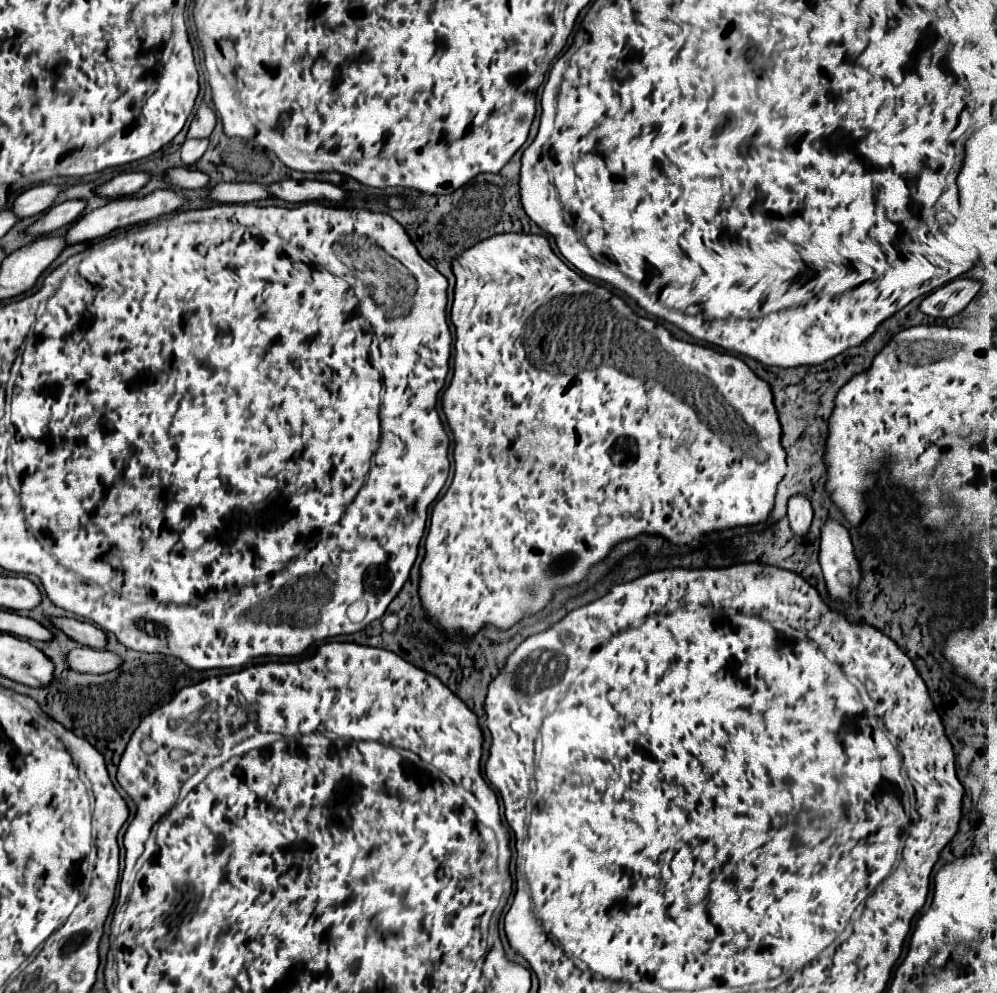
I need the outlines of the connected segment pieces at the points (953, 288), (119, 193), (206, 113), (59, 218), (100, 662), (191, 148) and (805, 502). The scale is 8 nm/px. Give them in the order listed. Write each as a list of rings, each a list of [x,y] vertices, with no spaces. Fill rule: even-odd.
[[[953,279],[947,285],[929,293],[921,301],[919,309],[929,317],[947,319],[963,311],[969,305],[969,301],[977,295],[979,289],[981,289],[981,283],[975,279]]]
[[[123,173],[101,185],[97,191],[105,197],[127,197],[137,193],[151,181],[151,173]]]
[[[201,103],[191,121],[191,129],[189,129],[187,137],[209,137],[213,133],[215,125],[217,125],[217,113],[207,103]]]
[[[71,199],[61,205],[55,205],[47,213],[43,213],[43,217],[35,225],[31,225],[29,231],[39,233],[39,235],[59,231],[61,227],[75,223],[83,215],[85,207],[87,207],[87,199]]]
[[[79,647],[69,651],[67,663],[71,669],[81,673],[109,673],[121,667],[121,655],[111,651],[97,651],[89,647]]]
[[[187,139],[181,147],[181,159],[185,165],[191,165],[195,161],[199,161],[203,157],[203,153],[207,151],[209,139]]]
[[[795,493],[793,497],[789,497],[789,509],[787,509],[787,517],[789,517],[789,525],[797,535],[805,535],[811,519],[813,519],[813,507],[811,501],[807,497],[803,497],[801,493]]]

